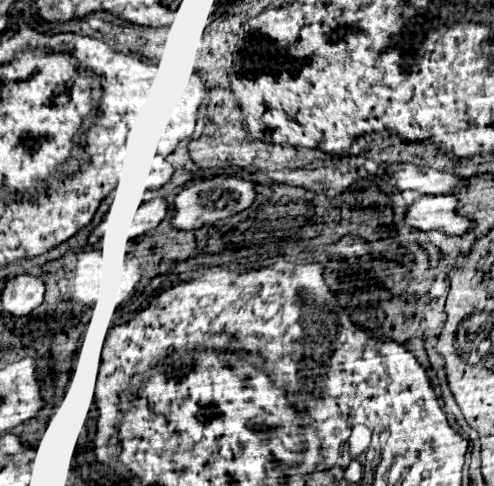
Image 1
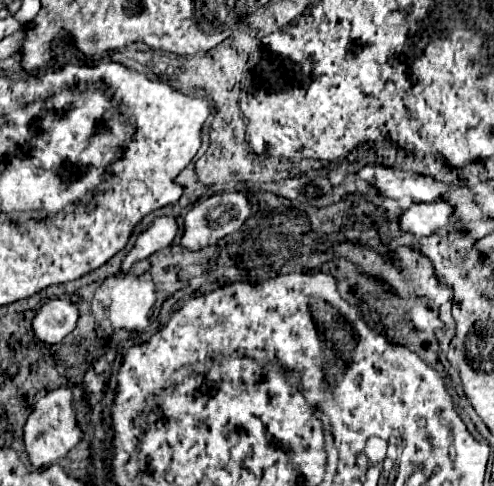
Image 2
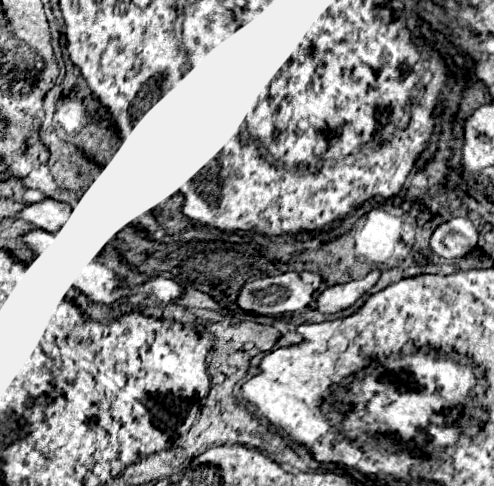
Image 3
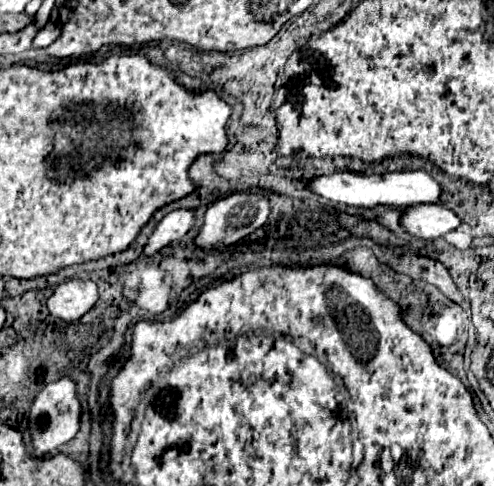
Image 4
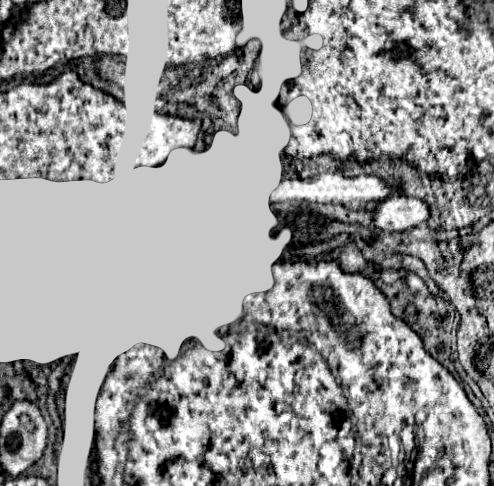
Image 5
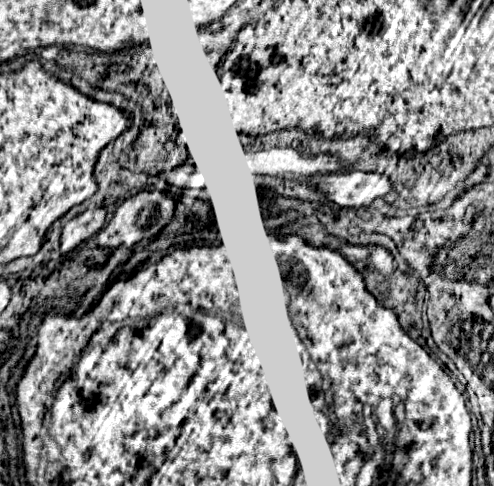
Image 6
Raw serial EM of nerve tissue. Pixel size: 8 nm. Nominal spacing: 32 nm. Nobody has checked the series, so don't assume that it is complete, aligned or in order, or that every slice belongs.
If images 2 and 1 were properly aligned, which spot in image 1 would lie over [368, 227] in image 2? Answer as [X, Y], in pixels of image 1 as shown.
[370, 218]

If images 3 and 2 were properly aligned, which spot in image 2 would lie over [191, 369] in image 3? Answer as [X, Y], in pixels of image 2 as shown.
[259, 117]

